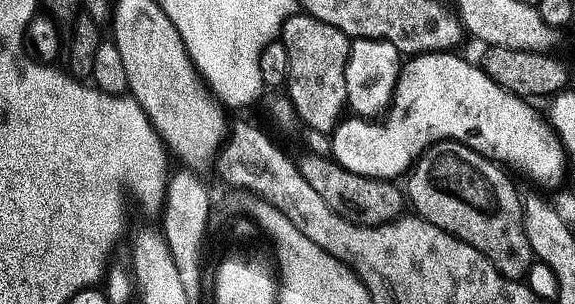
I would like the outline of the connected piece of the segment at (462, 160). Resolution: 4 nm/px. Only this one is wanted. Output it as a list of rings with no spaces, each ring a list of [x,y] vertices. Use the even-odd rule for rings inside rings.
[[[434,143],[425,147],[407,176],[407,199],[420,218],[482,251],[488,259],[495,260],[496,251],[501,251],[504,256],[495,260],[501,276],[525,281],[534,260],[530,258],[533,251],[524,231],[522,198],[500,169],[494,160],[465,147],[464,143]]]

